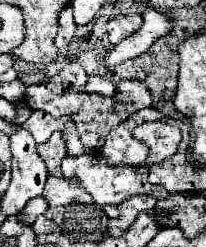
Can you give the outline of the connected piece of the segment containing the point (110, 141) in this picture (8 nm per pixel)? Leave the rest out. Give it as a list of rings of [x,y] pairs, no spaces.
[[[142,109],[136,117],[122,121],[118,127],[106,135],[105,144],[100,153],[106,157],[106,161],[110,165],[142,165],[142,163],[146,163],[146,147],[132,137],[132,129],[148,121],[168,122],[184,127],[184,123],[167,119],[158,109]]]

